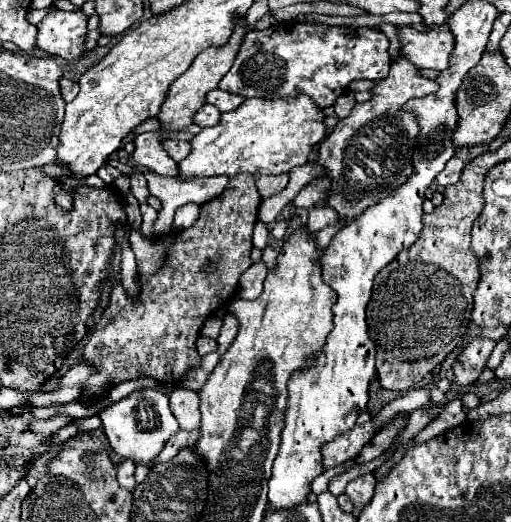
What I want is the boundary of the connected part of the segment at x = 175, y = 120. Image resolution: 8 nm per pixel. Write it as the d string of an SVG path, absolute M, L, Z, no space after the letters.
M245 19L237 21L237 29L233 31L233 37L229 39L229 43L225 47L219 47L219 49L207 49L203 51L201 55L197 55L197 59L191 63L191 67L181 75L177 77L173 83L171 83L171 89L167 93L167 99L165 103L161 105L160 112L158 114L158 120L163 127L167 129L183 129L187 127L189 123L193 123L193 113L205 105L205 95L215 89L221 81L221 77L225 75L225 71L229 71L229 67L233 65L233 59L239 51L239 45L241 45L241 39L245 35Z

